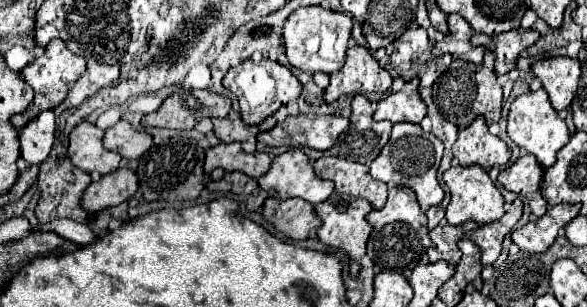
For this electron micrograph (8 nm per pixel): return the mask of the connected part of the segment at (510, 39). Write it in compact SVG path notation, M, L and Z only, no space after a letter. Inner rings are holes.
M510 30L502 32L500 36L490 40L490 50L496 54L496 74L508 74L512 68L516 68L516 60L522 50L530 48L540 34L536 30Z

